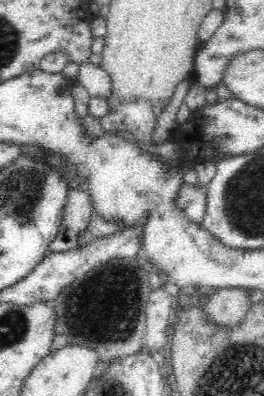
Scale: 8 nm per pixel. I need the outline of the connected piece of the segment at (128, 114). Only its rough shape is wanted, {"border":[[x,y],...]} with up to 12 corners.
{"border":[[149,100],[122,103],[101,119],[106,131],[131,132],[153,144],[156,119]]}

